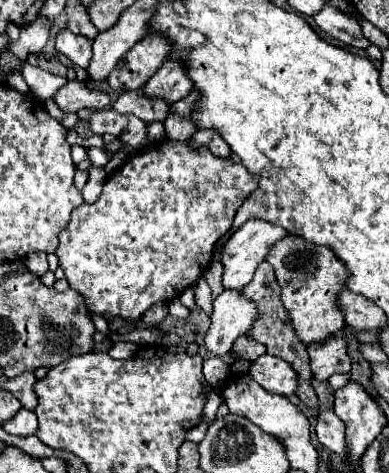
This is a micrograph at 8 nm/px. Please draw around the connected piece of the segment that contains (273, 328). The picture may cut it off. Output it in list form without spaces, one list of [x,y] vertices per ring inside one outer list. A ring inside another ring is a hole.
[[[259,263],[249,287],[243,287],[243,295],[249,297],[251,301],[257,303],[259,307],[259,315],[257,315],[257,321],[253,323],[251,327],[251,335],[253,339],[261,341],[265,347],[267,347],[267,353],[271,355],[277,355],[281,359],[285,359],[287,363],[291,363],[291,367],[299,373],[299,391],[297,391],[297,397],[301,399],[301,403],[305,407],[309,407],[311,411],[317,411],[319,409],[319,399],[311,387],[311,365],[309,365],[309,355],[307,355],[307,345],[297,337],[291,321],[289,321],[289,313],[285,311],[285,305],[281,303],[279,299],[279,283],[273,275],[273,267],[269,263]],[[261,293],[261,295],[259,295]]]

